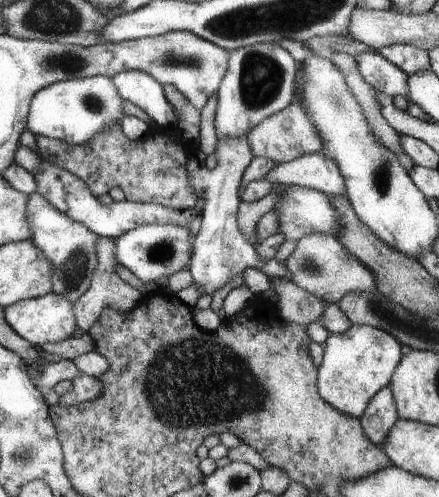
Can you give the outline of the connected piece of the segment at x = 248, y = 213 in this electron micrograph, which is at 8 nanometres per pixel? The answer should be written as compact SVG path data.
M270 191L260 200L239 204L239 228L252 245L260 244L260 240L256 240L258 238L256 224L263 214L268 214L276 206L278 200L280 200L278 192Z

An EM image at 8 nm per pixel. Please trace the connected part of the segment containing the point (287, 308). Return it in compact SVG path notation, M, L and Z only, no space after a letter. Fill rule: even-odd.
M278 276L269 280L271 289L277 294L276 307L282 320L286 320L291 326L304 326L320 319L326 303L318 296Z

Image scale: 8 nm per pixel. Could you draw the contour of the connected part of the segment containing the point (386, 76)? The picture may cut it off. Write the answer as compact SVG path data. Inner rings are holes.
M369 50L352 56L358 64L358 70L364 80L378 92L384 92L388 96L404 96L410 99L408 92L408 74L398 68L392 61L384 58L380 53Z

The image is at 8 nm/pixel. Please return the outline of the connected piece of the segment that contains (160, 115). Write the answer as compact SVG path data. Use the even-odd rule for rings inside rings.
M128 70L116 74L112 80L116 82L124 98L144 110L160 128L178 127L178 116L164 94L164 85L154 76L140 70Z

